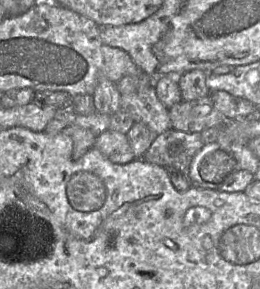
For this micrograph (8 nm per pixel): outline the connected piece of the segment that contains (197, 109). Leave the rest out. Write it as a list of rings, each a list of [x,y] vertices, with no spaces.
[[[209,97],[194,101],[181,100],[168,109],[172,128],[187,133],[223,126],[226,118],[218,111]]]

